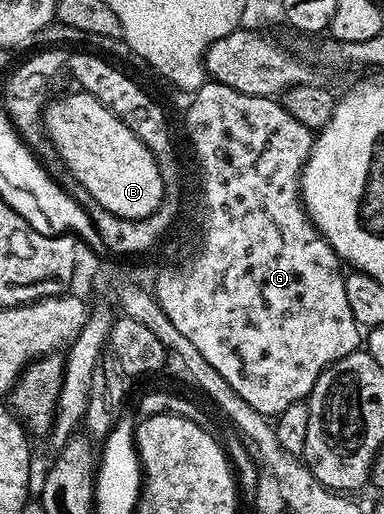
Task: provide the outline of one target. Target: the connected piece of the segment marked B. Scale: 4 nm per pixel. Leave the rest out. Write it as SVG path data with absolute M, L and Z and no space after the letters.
M84 92L76 93L69 94L66 98L54 97L44 110L45 133L54 142L63 164L70 170L75 181L91 192L98 207L131 222L152 219L167 198L162 163L147 148L147 144L143 144L139 136L135 136L135 132L131 132L131 128L127 128L127 124L119 120L119 116L115 116L99 100L95 100L95 96Z

